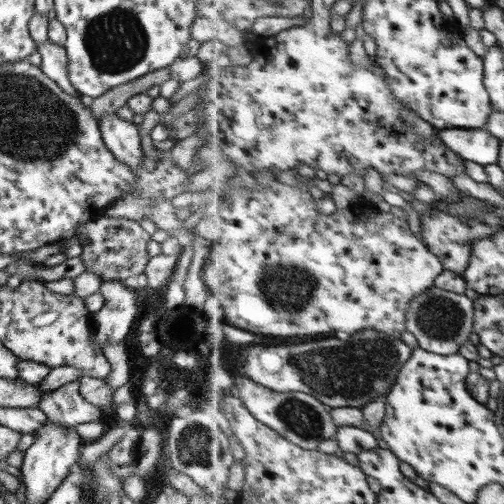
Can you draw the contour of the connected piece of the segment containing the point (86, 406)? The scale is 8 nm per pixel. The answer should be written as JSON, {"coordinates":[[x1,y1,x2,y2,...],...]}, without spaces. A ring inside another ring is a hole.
{"coordinates":[[78,379,44,396,37,407,44,412,48,421,62,426,104,420,102,410,80,395]]}

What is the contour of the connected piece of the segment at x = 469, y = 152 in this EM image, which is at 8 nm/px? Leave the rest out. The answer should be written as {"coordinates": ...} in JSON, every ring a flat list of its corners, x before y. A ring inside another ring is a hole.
{"coordinates":[[440,129,440,136,453,151,481,165,499,164,502,139,486,129]]}

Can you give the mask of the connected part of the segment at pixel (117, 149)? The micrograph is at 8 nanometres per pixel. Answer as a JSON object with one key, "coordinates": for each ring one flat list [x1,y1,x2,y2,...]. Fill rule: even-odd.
{"coordinates":[[116,112,105,114,99,121,101,137,105,147,116,157,116,160,127,164,136,173,141,168,142,140,138,134,136,121,120,119]]}

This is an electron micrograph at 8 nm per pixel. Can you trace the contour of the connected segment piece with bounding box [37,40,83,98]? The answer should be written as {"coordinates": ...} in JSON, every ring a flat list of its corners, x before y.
{"coordinates":[[46,40,46,43,40,45,37,50,42,57,42,63,39,66,41,71,50,80,56,82,64,92,83,98,70,82,68,72,69,58,64,46,56,45,50,40]]}

